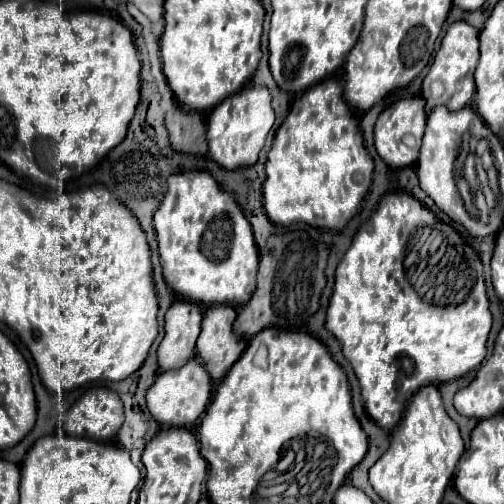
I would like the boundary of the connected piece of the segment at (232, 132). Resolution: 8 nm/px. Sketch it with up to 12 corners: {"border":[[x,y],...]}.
{"border":[[246,87],[208,115],[210,157],[256,163],[274,125],[268,87]]}

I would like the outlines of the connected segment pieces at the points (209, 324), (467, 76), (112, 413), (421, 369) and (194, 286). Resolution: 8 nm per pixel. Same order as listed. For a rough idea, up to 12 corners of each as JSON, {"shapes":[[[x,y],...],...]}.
{"shapes":[[[208,307],[196,353],[214,381],[244,353],[234,307]],[[452,23],[422,83],[426,109],[466,107],[478,29]],[[92,389],[66,413],[66,431],[108,441],[124,421],[120,397]],[[408,191],[336,269],[326,327],[366,413],[474,371],[482,261]],[[208,171],[168,179],[154,215],[166,283],[244,305],[260,251]]]}

